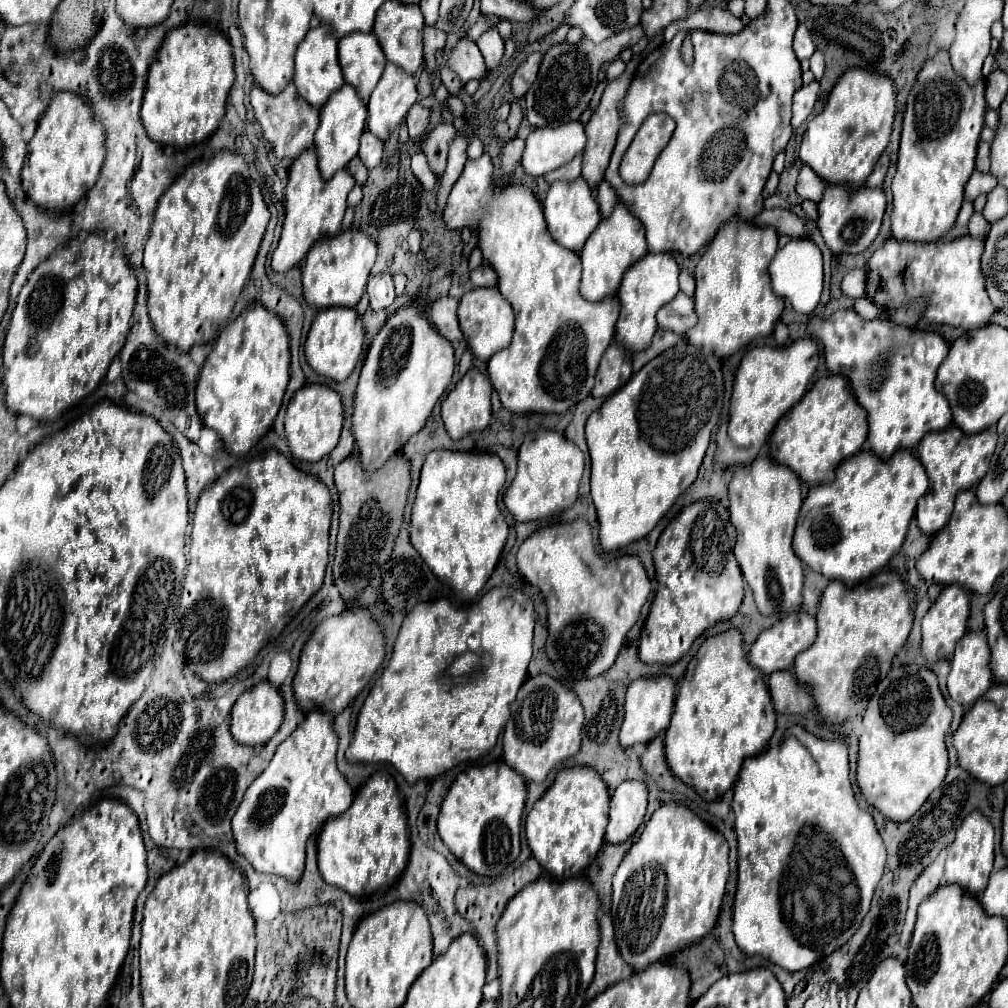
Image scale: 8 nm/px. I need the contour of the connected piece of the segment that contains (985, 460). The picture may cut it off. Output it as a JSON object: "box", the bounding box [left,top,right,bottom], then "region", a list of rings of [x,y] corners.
{"box":[916,425,998,535],"region":[[[950,425],[944,431],[932,431],[930,435],[926,435],[926,439],[922,439],[922,443],[918,445],[918,457],[926,467],[930,487],[926,495],[922,495],[922,499],[918,501],[916,521],[926,535],[934,535],[948,523],[954,509],[956,493],[974,487],[986,475],[996,441],[998,435],[994,429],[986,429],[976,435],[966,435],[956,425]]]}

